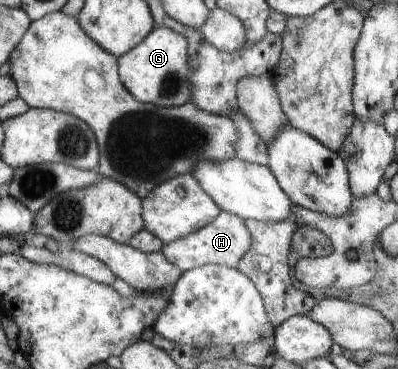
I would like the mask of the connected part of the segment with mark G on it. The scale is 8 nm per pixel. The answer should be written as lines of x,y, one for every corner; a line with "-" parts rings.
154,25
154,29
139,43
134,46
123,57
118,58
117,75
120,83
134,96
136,100
142,103
151,103
160,107
181,106
190,101
191,83
188,82
188,74
191,73
187,64
188,46
187,39
182,34
177,34
170,28

